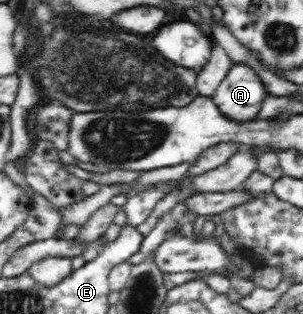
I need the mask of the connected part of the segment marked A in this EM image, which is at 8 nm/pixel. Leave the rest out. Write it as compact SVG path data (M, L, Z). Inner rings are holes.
M233 63L211 96L225 118L238 122L255 121L268 95L261 77L243 63Z

